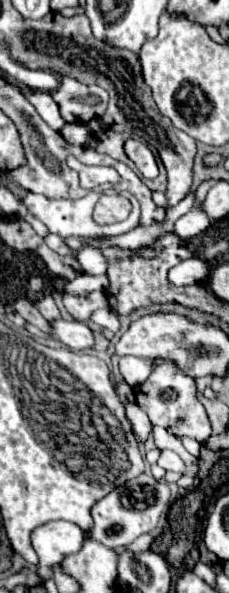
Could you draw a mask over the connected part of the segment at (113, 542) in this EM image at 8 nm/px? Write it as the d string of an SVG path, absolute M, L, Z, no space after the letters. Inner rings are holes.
M140 474L138 478L130 480L130 486L120 486L114 492L110 492L106 498L102 498L94 508L92 508L92 518L94 518L94 528L90 530L90 538L110 546L110 548L122 548L134 542L138 536L152 532L160 520L162 514L168 512L172 504L172 494L170 488L154 480L154 476ZM124 498L124 502L120 502Z

